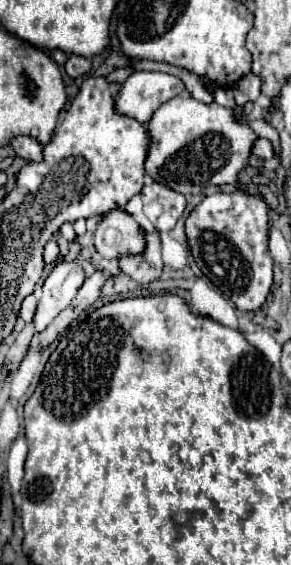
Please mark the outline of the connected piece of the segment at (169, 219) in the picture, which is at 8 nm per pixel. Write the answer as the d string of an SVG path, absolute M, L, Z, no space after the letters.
M156 181L144 185L140 197L144 203L144 215L158 231L170 231L186 207L186 197L182 193L172 191Z

